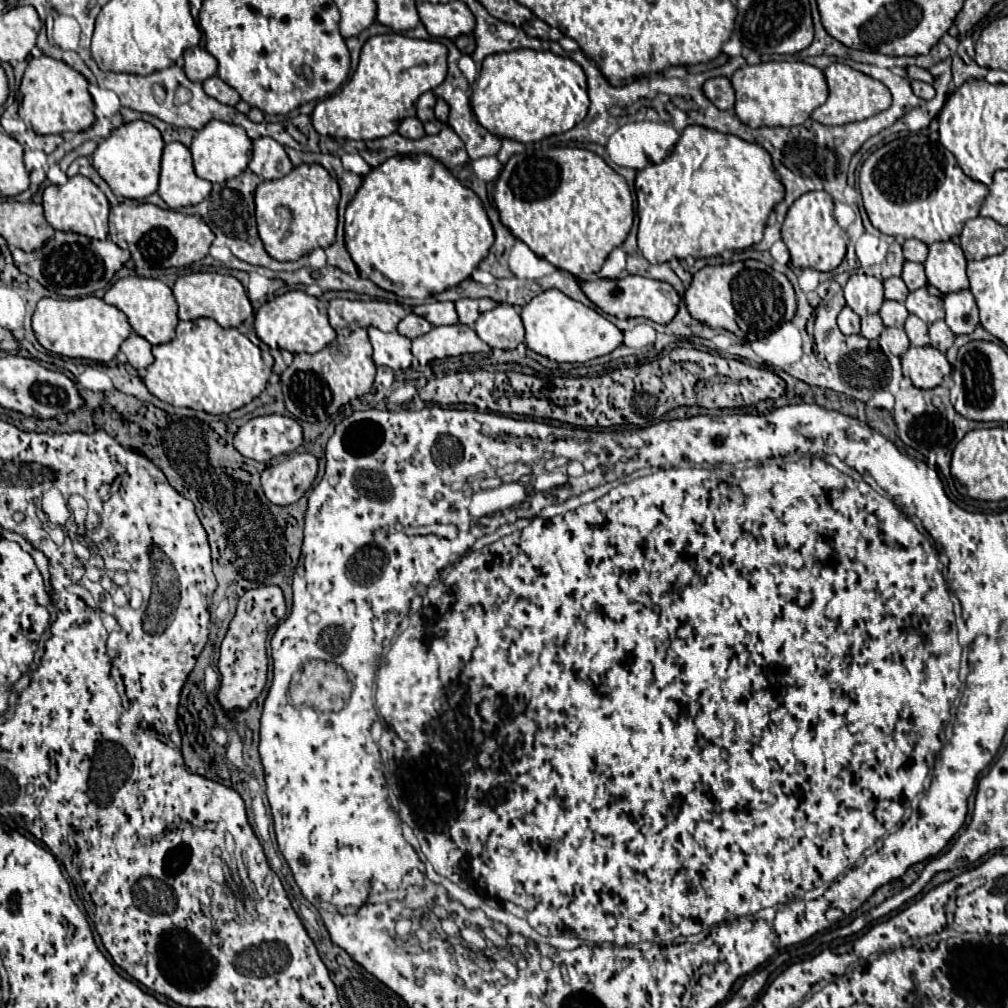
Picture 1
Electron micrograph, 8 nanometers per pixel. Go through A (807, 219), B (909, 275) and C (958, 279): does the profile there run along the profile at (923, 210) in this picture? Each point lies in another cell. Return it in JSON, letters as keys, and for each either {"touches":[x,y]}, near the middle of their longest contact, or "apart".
{"A":"apart","B":"apart","C":{"touches":[940,241]}}

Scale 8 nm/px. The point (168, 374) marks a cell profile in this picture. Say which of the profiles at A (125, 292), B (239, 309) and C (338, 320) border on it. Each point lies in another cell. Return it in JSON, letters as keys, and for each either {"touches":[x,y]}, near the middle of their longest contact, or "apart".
{"A":{"touches":[171,339]},"B":{"touches":[212,319]},"C":"apart"}

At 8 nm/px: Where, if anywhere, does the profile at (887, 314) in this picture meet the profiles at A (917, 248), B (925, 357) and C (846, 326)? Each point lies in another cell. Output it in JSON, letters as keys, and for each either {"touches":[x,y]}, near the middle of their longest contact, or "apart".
{"A":"apart","B":"apart","C":"apart"}

